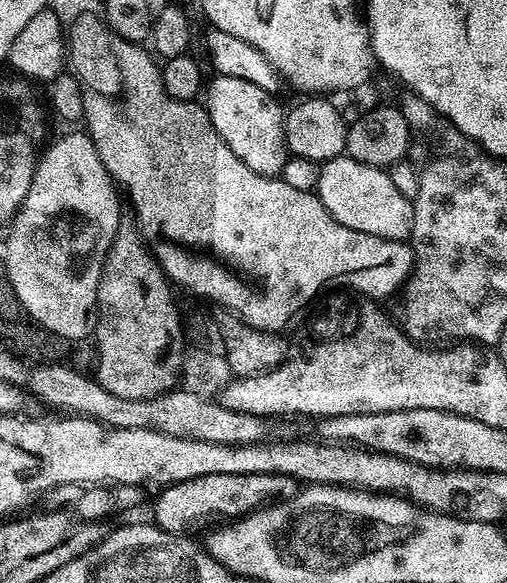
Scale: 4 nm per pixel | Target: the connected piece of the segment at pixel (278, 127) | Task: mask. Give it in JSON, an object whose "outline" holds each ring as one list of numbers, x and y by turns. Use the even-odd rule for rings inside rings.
{"outline":[[214,74,213,80,208,80,203,91,203,106,209,112,211,125,223,137,227,149,247,165,247,169,255,169,255,173,264,175,280,176,283,165,287,158,285,149,285,112,286,108,276,98,274,92,267,89,259,89,259,85,251,85,251,81,242,81,240,77,227,77,226,75]]}

